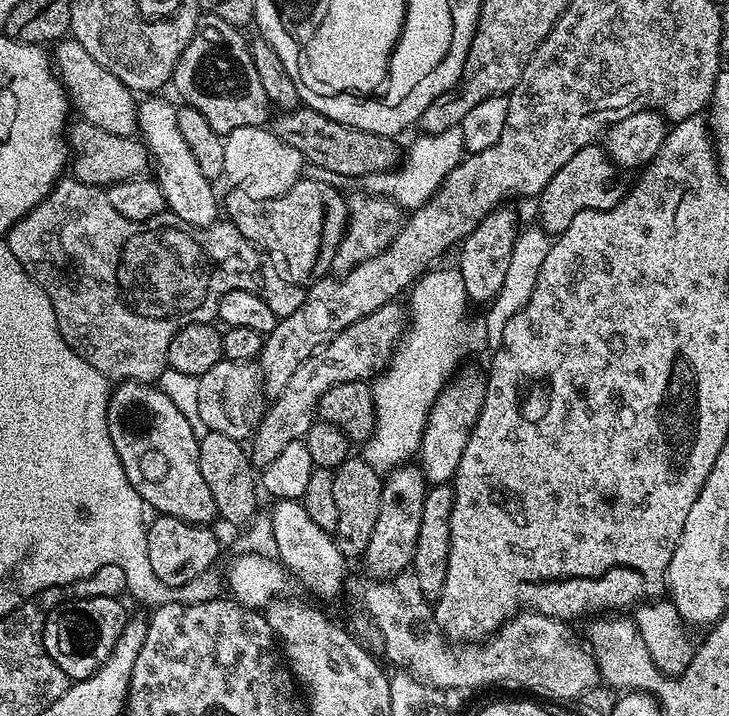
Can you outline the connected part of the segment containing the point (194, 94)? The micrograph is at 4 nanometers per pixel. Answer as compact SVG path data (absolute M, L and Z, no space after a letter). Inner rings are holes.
M202 14L196 23L194 38L190 38L190 46L186 46L171 78L171 83L176 84L180 91L179 99L198 110L198 114L202 114L202 118L206 118L206 122L210 122L210 126L214 126L214 130L221 134L227 134L239 127L264 126L270 120L268 95L266 90L262 90L258 70L254 70L254 58L248 52L248 40L240 32L243 31L235 24L222 22L222 18L217 16Z

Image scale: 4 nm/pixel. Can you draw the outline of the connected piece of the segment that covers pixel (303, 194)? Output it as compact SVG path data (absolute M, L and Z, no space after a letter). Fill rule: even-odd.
M301 178L288 193L276 198L250 198L242 190L233 187L225 200L223 197L222 212L251 244L263 250L269 257L277 256L284 263L282 272L288 283L311 286L329 275L332 259L348 226L348 202L345 193L340 193L336 187L335 183Z

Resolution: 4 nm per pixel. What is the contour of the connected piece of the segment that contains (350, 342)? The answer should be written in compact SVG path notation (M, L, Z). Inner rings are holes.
M396 302L382 305L374 310L374 314L354 322L354 326L346 326L346 330L323 344L313 356L302 362L302 366L298 366L298 370L294 370L290 382L286 382L284 389L269 403L272 405L269 406L268 413L259 417L258 425L250 437L253 465L269 464L284 447L290 446L290 442L303 440L318 419L320 399L322 394L326 394L326 390L330 390L335 384L351 380L367 381L368 375L375 368L380 370L385 367L405 333L406 322L400 317L403 310Z

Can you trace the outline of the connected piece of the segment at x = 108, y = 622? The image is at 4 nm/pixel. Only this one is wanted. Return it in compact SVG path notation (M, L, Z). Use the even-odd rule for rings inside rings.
M82 596L68 598L65 604L56 604L47 609L44 616L44 649L51 660L68 675L69 681L75 682L90 678L98 666L110 658L114 642L122 635L130 612L124 609L124 600L114 596Z

